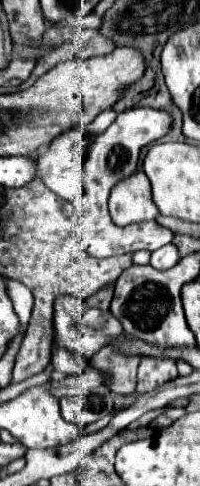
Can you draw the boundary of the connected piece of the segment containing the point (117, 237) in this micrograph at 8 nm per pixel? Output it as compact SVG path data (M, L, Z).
M133 108L115 118L115 122L99 134L93 144L87 150L85 162L83 162L83 198L81 204L77 204L77 234L85 246L85 250L95 258L107 258L117 256L125 252L137 252L137 250L157 250L163 244L171 242L173 232L159 222L137 222L127 226L117 226L107 210L107 198L109 190L121 180L133 174L137 168L139 152L149 142L155 142L169 134L173 128L173 114L167 110L157 108Z

